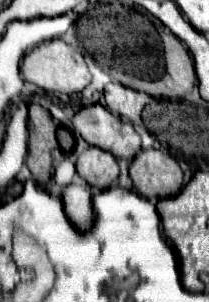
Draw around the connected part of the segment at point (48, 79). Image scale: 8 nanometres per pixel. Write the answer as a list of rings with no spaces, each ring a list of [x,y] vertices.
[[[49,40],[43,42],[41,46],[37,46],[33,52],[29,52],[23,58],[23,66],[21,72],[25,76],[27,82],[43,88],[45,92],[63,92],[63,94],[75,94],[81,92],[89,82],[91,82],[91,74],[83,62],[83,58],[73,54],[73,48],[69,44],[65,44],[63,40]]]

